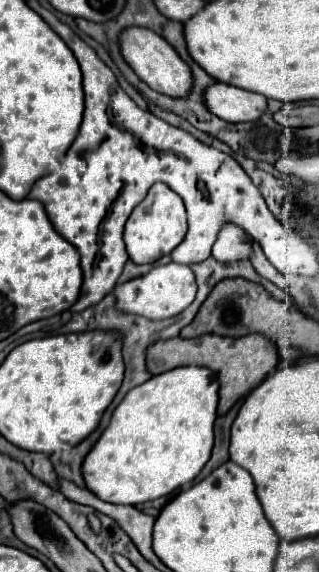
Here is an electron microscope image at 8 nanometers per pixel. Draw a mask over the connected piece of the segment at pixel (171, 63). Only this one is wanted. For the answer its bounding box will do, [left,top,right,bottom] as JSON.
[121,30,195,98]

